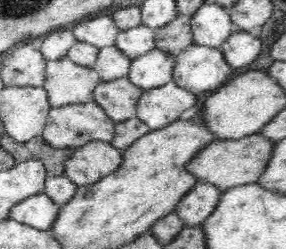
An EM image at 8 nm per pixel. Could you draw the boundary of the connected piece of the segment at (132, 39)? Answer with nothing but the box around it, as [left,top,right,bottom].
[116,24,155,59]

